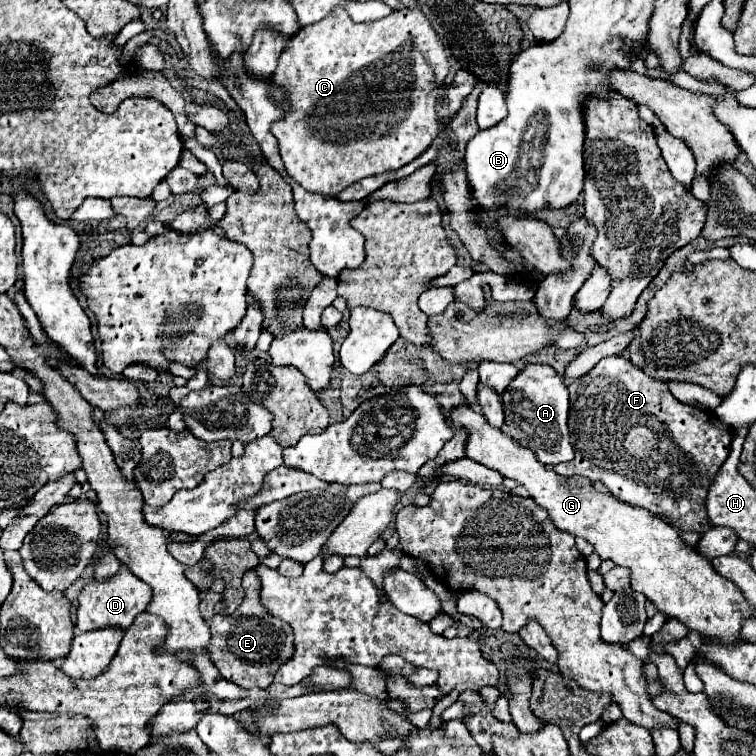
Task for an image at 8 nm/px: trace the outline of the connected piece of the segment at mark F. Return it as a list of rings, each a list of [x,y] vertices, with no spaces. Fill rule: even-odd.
[[[612,355],[598,365],[594,365],[586,375],[578,381],[568,385],[570,391],[570,443],[574,445],[574,461],[566,461],[554,467],[556,473],[570,477],[570,475],[584,475],[590,481],[602,481],[610,493],[626,503],[644,507],[660,517],[666,517],[682,531],[698,531],[706,533],[712,523],[708,521],[706,513],[706,497],[708,487],[712,485],[716,473],[726,461],[732,445],[732,431],[730,427],[722,425],[712,411],[698,409],[678,401],[666,381],[656,381],[654,377],[646,377],[642,369],[630,365],[624,355]],[[682,503],[690,503],[690,511],[674,511],[682,507]]]

